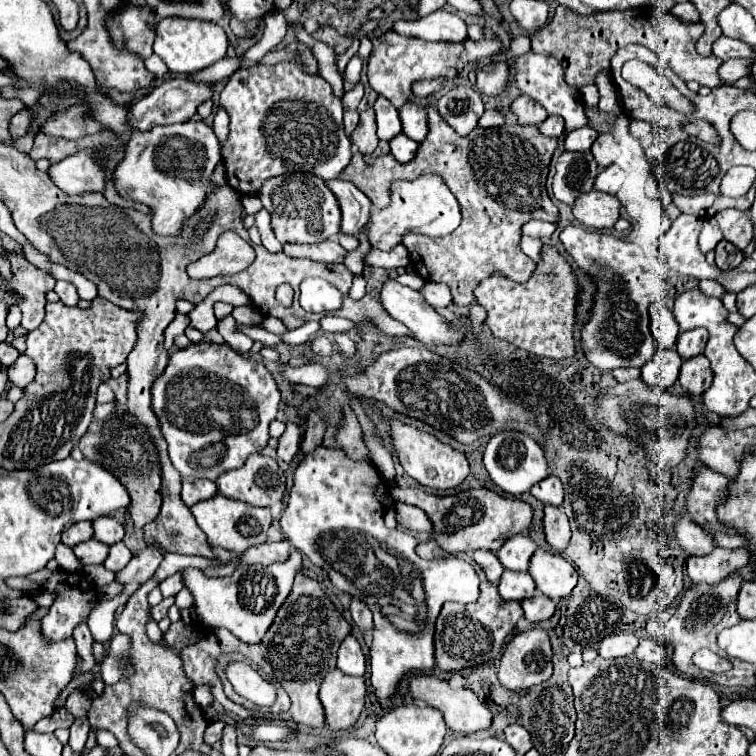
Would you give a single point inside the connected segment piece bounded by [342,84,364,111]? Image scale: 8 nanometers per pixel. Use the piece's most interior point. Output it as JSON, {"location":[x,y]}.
{"location":[351,101]}

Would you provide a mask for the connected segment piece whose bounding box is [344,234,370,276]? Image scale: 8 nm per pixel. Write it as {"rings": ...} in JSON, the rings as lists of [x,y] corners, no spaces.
{"rings":[[[360,234],[360,246],[354,250],[354,252],[350,252],[348,256],[346,256],[346,262],[344,262],[344,266],[352,272],[354,276],[362,276],[363,275],[363,259],[370,252],[370,244],[366,242],[366,236],[364,234]]]}

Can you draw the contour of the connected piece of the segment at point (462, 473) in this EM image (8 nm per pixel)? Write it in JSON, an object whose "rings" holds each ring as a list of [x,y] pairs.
{"rings":[[[390,420],[390,440],[394,444],[394,452],[396,452],[402,468],[416,482],[420,482],[424,486],[430,486],[430,488],[436,488],[436,490],[456,488],[470,474],[468,462],[466,462],[462,452],[458,452],[450,444],[444,444],[436,436],[422,432],[414,426],[408,426],[408,424],[398,422],[398,420]]]}

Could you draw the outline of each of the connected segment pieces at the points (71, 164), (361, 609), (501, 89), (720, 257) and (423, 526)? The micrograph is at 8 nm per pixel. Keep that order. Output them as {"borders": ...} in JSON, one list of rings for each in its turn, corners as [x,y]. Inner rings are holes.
{"borders":[[[[82,150],[58,164],[48,168],[48,176],[66,194],[100,192],[104,188],[104,174],[100,164],[94,160],[92,150]]],[[[352,600],[350,604],[350,614],[352,614],[352,620],[354,624],[358,626],[358,630],[370,630],[372,628],[372,612],[364,606],[364,602],[360,600]]],[[[492,64],[478,72],[476,86],[480,88],[480,94],[492,96],[492,98],[504,96],[508,88],[508,76],[510,76],[510,70],[506,64]]],[[[720,240],[720,242],[716,244],[714,256],[716,256],[716,266],[718,266],[720,270],[724,270],[724,272],[736,268],[736,266],[742,262],[742,258],[744,258],[742,250],[738,250],[738,254],[736,254],[736,248],[734,248],[730,242],[726,242],[726,240]]],[[[396,504],[396,520],[402,528],[408,528],[412,532],[426,532],[426,534],[434,534],[434,526],[428,518],[426,512],[422,512],[420,508],[408,506],[408,504]]]]}

